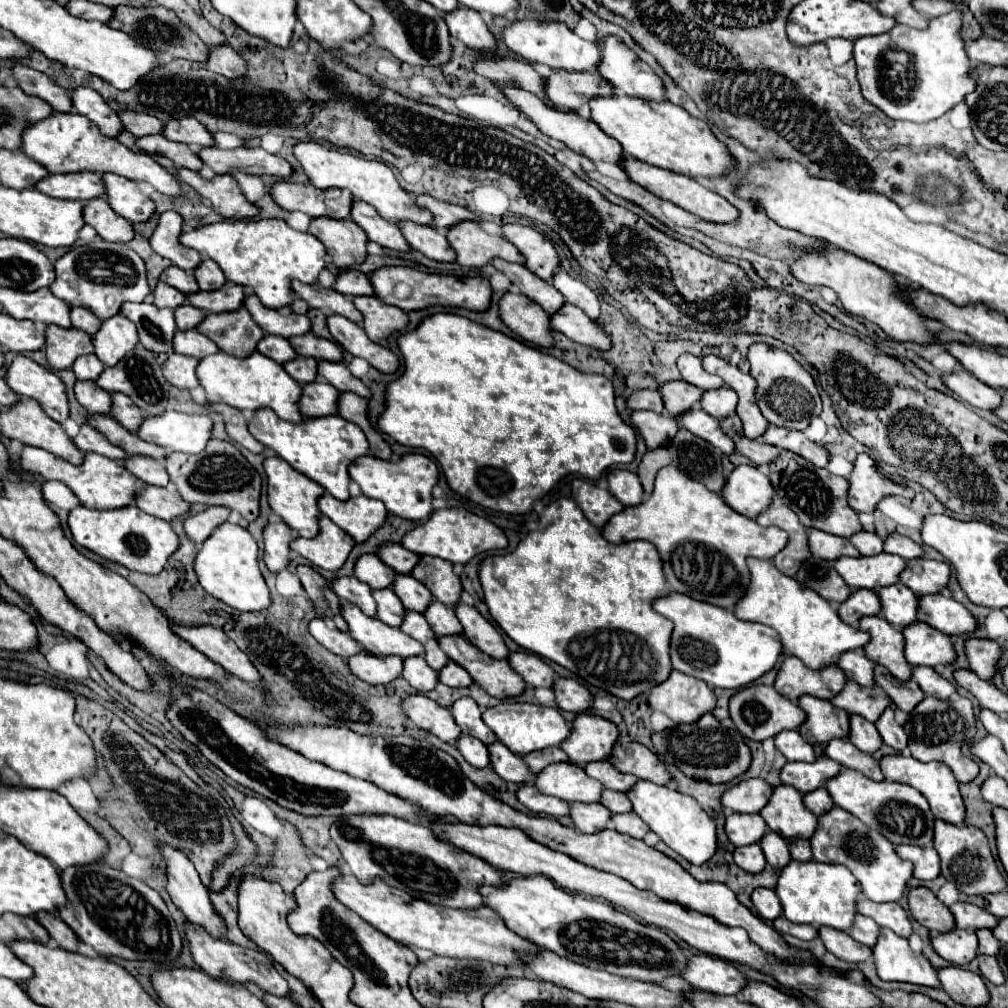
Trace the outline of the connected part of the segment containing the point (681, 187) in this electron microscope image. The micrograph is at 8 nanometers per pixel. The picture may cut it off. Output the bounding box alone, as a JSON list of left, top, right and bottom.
[623,159,737,223]

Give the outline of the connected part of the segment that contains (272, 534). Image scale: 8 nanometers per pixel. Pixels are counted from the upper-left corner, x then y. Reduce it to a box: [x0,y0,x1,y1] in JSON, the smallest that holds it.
[263,521,297,573]

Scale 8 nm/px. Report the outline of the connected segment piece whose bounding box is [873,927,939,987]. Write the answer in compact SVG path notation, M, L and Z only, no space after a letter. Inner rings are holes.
M881 927L877 943L873 945L873 959L877 975L883 981L907 981L927 987L939 987L937 971L921 955L911 951L905 937Z

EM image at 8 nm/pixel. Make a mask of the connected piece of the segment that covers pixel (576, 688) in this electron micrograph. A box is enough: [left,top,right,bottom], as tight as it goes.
[553,677,591,713]

